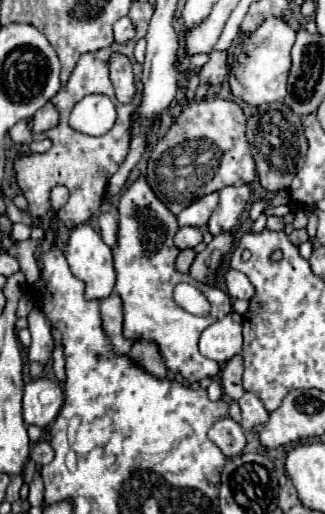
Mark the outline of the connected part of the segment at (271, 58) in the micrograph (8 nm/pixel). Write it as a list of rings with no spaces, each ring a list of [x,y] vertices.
[[[275,17],[265,19],[261,23],[261,27],[257,31],[253,31],[251,35],[241,35],[233,43],[237,47],[233,49],[231,69],[229,69],[229,87],[231,87],[231,93],[235,95],[235,99],[243,99],[245,103],[251,103],[251,105],[281,101],[287,95],[287,79],[289,79],[289,71],[291,71],[293,43],[295,43],[295,31],[291,29],[291,25],[285,23],[283,19],[275,19]]]

